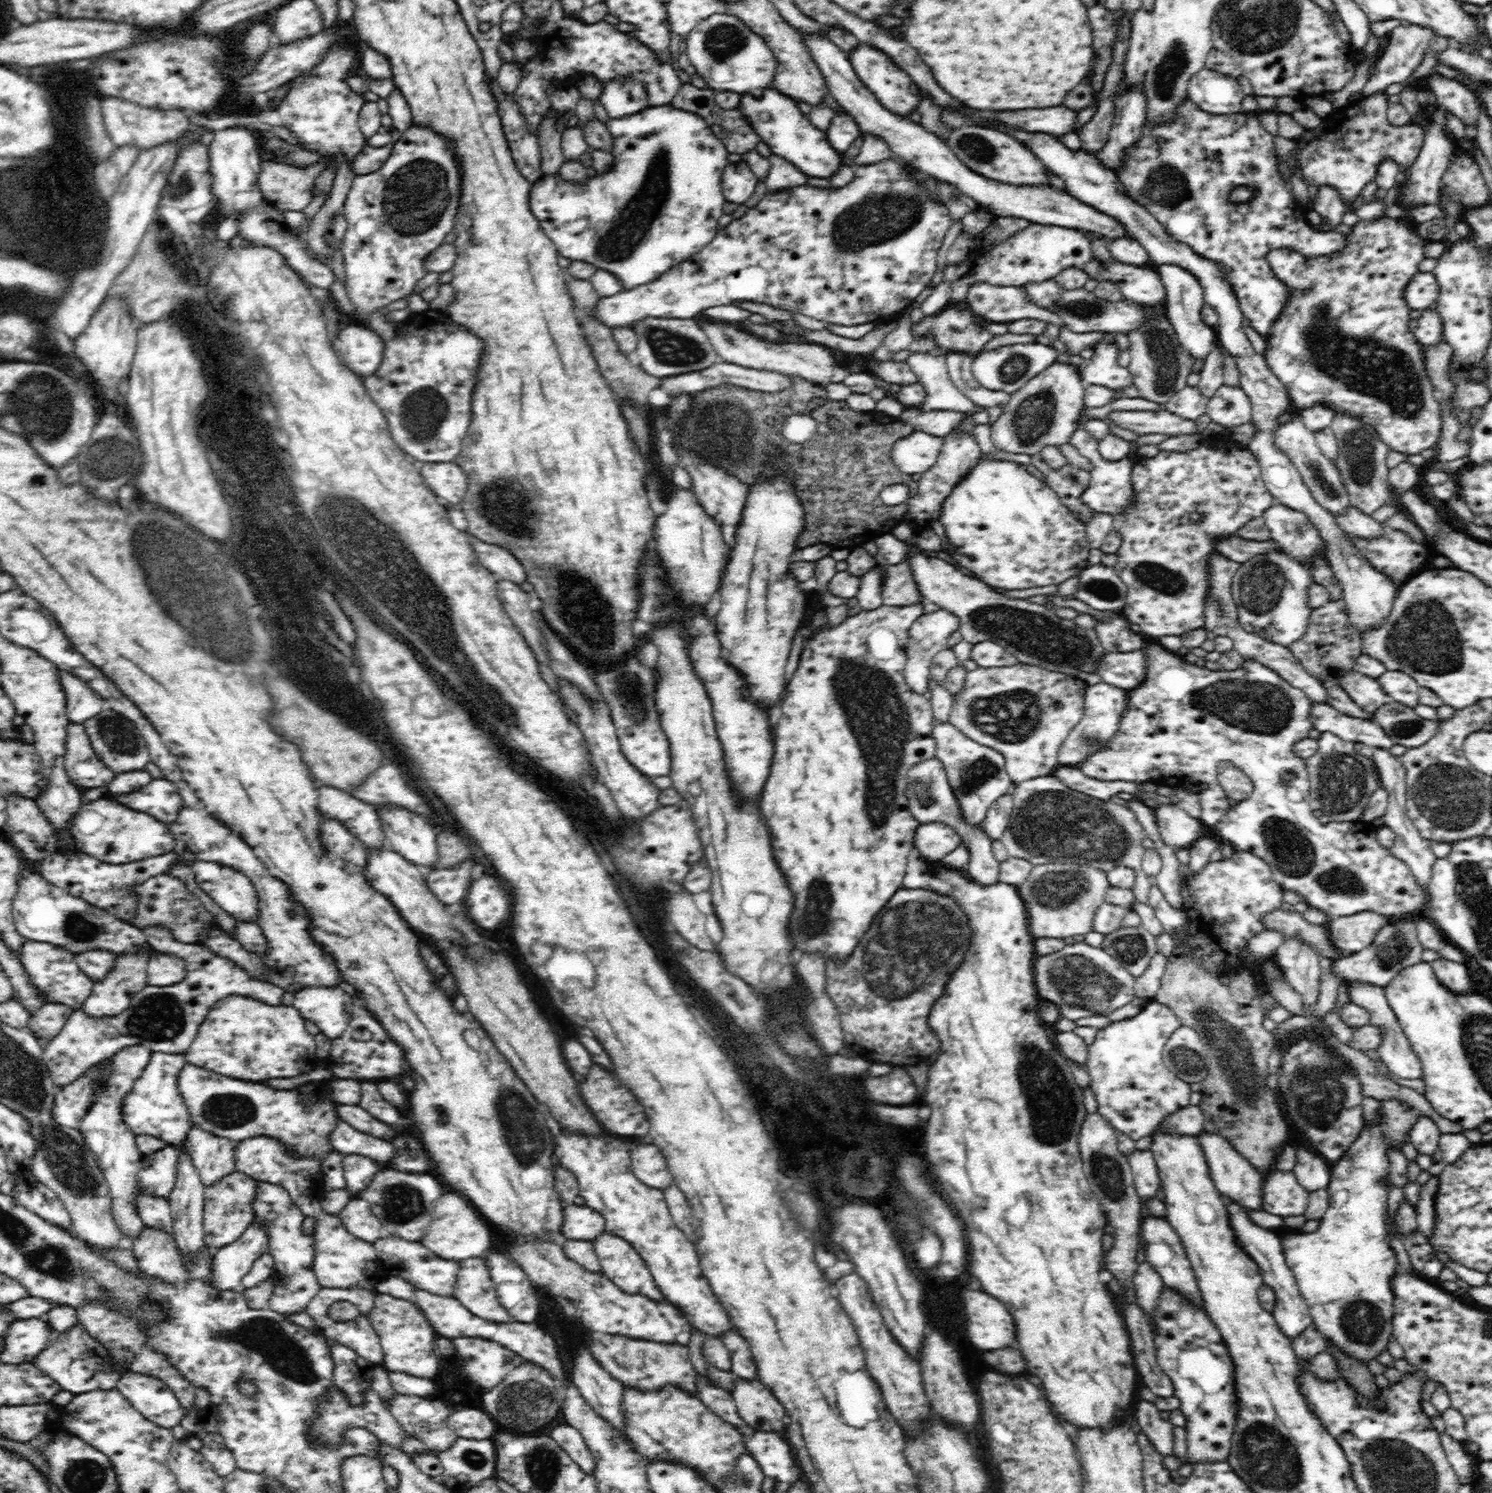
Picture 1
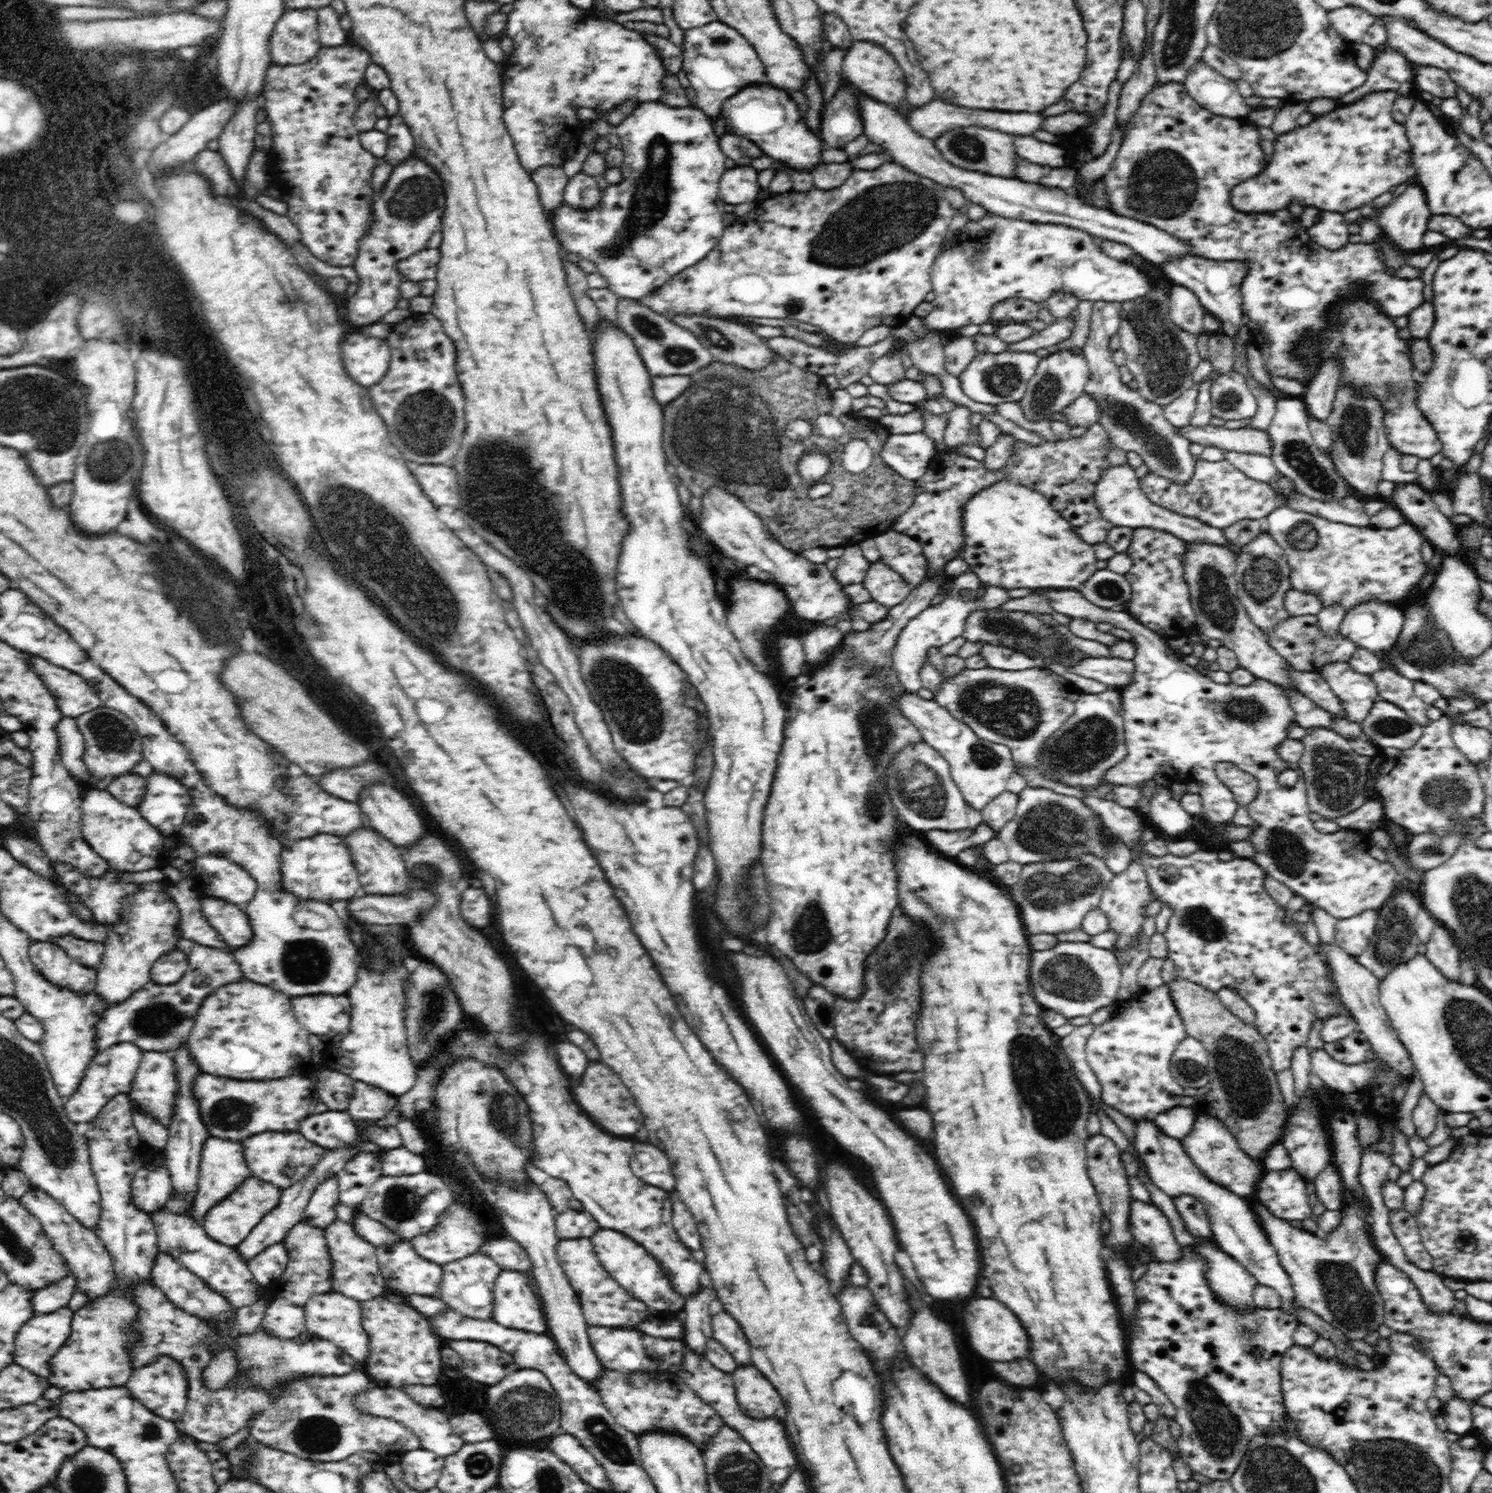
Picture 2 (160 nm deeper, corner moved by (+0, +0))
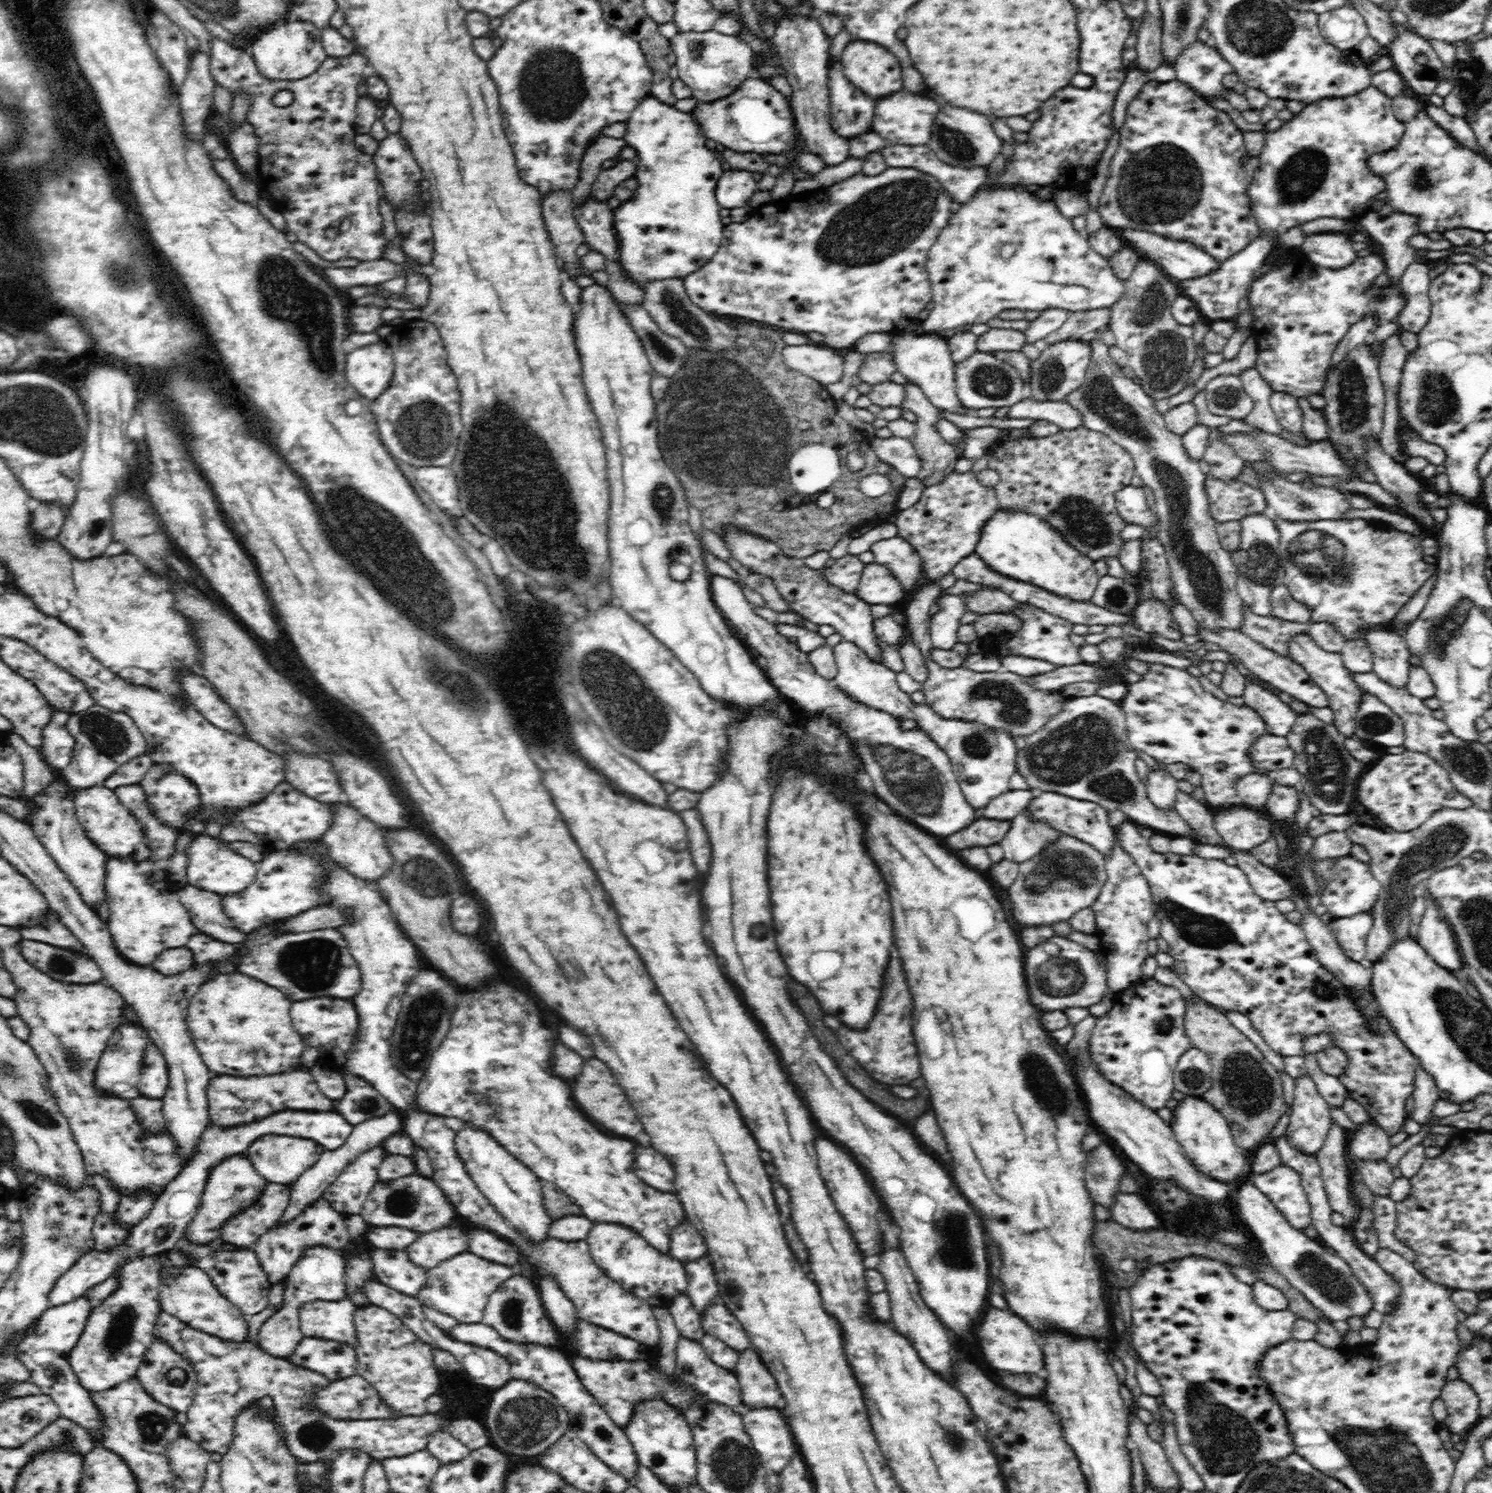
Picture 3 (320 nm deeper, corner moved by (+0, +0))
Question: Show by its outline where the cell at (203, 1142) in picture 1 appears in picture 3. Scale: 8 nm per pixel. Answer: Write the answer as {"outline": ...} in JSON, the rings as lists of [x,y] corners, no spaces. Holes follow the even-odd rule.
{"outline":[[[246,1153],[234,1154],[222,1160],[218,1166],[214,1166],[206,1178],[206,1186],[201,1196],[201,1204],[195,1212],[194,1218],[185,1229],[185,1238],[192,1244],[210,1244],[210,1242],[221,1242],[220,1228],[226,1220],[236,1216],[238,1212],[253,1206],[264,1192],[269,1181],[258,1174],[252,1161]]]}

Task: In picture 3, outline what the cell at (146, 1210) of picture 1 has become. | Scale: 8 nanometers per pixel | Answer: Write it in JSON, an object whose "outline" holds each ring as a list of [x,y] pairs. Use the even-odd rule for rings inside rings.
{"outline":[[[182,1236],[172,1249],[188,1255],[190,1266],[206,1271],[220,1294],[224,1295],[234,1306],[237,1306],[247,1317],[260,1314],[270,1302],[268,1292],[270,1292],[272,1284],[268,1281],[268,1273],[262,1269],[262,1265],[260,1265],[252,1248],[225,1250],[221,1246],[222,1242],[218,1241],[210,1242],[210,1244],[192,1244]]]}

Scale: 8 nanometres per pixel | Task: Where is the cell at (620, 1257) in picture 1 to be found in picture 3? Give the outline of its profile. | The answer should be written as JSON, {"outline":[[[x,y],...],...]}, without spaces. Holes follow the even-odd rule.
{"outline":[[[595,1223],[586,1241],[593,1261],[624,1290],[645,1300],[651,1307],[664,1308],[676,1295],[686,1294],[684,1263],[650,1246],[634,1229],[621,1224]]]}

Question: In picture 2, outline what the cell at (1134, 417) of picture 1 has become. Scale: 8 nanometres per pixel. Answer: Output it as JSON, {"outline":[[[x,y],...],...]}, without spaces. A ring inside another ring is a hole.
{"outline":[[[1212,425],[1206,426],[1174,426],[1178,433],[1186,437],[1190,443],[1198,443],[1203,447],[1222,448],[1227,452],[1238,452],[1252,455],[1272,457],[1273,443],[1267,431],[1242,427],[1228,429]]]}

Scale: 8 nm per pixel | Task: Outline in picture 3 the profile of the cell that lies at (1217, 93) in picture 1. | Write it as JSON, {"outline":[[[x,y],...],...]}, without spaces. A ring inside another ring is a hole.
{"outline":[[[1200,41],[1190,44],[1175,58],[1175,63],[1172,64],[1176,80],[1186,83],[1196,92],[1200,97],[1216,98],[1217,100],[1224,99],[1225,86],[1221,83],[1226,74],[1235,72],[1234,68],[1226,59],[1218,52],[1211,44],[1203,44]]]}

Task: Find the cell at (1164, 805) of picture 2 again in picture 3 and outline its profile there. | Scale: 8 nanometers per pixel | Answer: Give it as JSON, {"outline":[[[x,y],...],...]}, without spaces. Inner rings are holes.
{"outline":[[[1158,762],[1158,768],[1150,769],[1147,774],[1147,779],[1145,780],[1148,798],[1158,807],[1158,809],[1174,809],[1176,795],[1179,791],[1177,787],[1178,781],[1179,780],[1174,778],[1174,776],[1170,775],[1164,763]]]}

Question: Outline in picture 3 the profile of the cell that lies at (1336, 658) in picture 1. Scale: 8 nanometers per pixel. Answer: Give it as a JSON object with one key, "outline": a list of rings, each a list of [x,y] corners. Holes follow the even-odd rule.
{"outline":[[[1243,602],[1243,615],[1245,616],[1245,621],[1242,623],[1241,631],[1255,640],[1264,647],[1282,655],[1289,657],[1288,654],[1288,641],[1297,634],[1306,633],[1306,622],[1288,622],[1287,620],[1276,618],[1272,615],[1269,616],[1260,616],[1252,613],[1250,607]]]}

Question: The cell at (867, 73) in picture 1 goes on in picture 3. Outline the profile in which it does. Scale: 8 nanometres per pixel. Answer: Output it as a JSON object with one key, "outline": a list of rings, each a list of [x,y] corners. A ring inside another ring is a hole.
{"outline":[[[853,41],[842,51],[839,60],[846,78],[867,96],[878,100],[903,88],[902,68],[892,52],[874,42]]]}

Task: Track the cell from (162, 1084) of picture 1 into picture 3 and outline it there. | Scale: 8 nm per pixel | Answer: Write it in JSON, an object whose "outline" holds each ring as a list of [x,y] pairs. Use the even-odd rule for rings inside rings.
{"outline":[[[152,1042],[146,1047],[138,1092],[146,1098],[162,1099],[169,1085],[169,1071],[162,1051]]]}

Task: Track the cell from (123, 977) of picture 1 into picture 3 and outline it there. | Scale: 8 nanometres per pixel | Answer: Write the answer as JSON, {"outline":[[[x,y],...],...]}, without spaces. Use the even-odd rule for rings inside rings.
{"outline":[[[106,855],[106,876],[105,876],[105,901],[109,908],[109,919],[107,926],[116,945],[118,953],[125,958],[129,964],[140,964],[140,966],[152,966],[152,962],[169,949],[186,947],[191,937],[200,932],[191,922],[186,907],[176,900],[175,888],[169,884],[169,876],[166,869],[159,863],[152,861],[134,861],[124,857]]]}

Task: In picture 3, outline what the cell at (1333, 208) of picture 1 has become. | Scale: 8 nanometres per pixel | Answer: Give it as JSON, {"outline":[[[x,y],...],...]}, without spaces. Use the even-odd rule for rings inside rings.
{"outline":[[[1325,232],[1305,235],[1300,250],[1312,264],[1322,268],[1344,268],[1357,259],[1349,233]]]}

